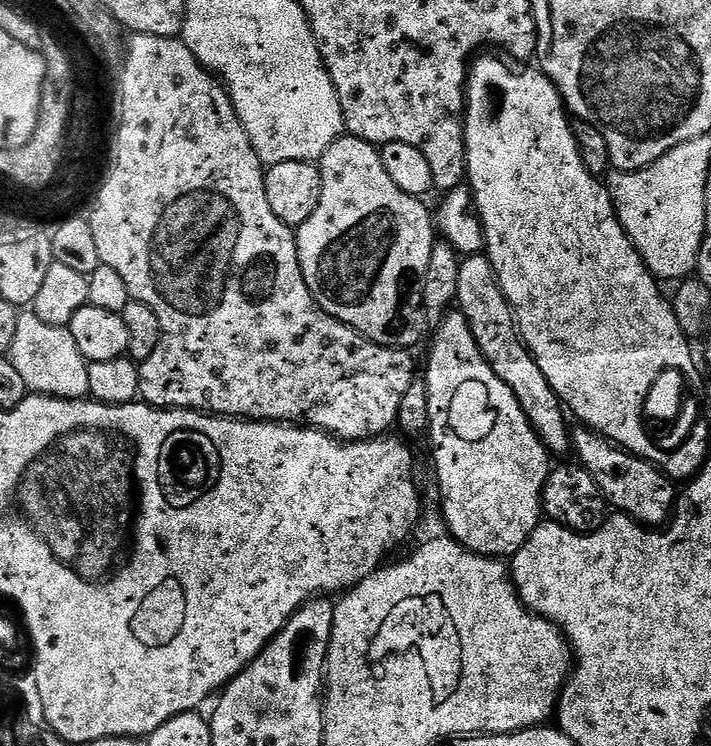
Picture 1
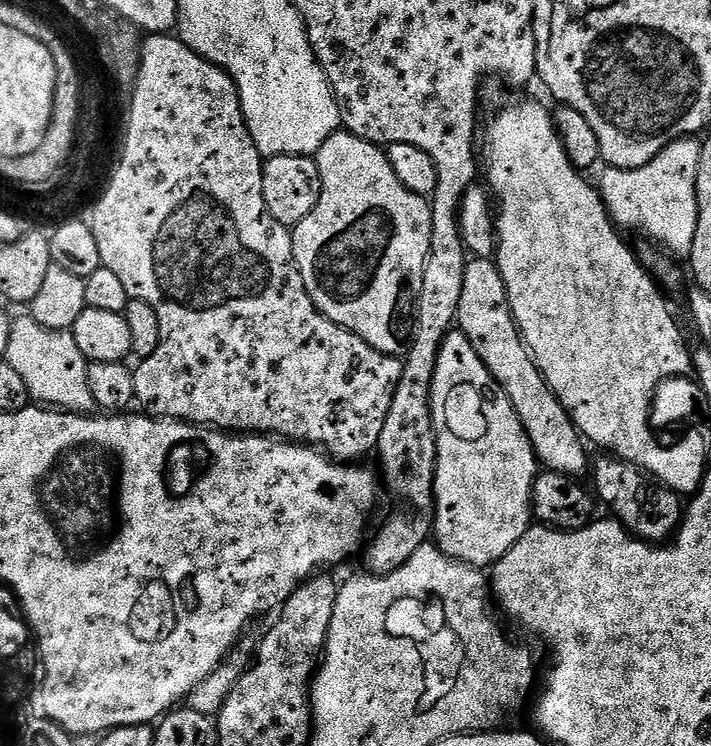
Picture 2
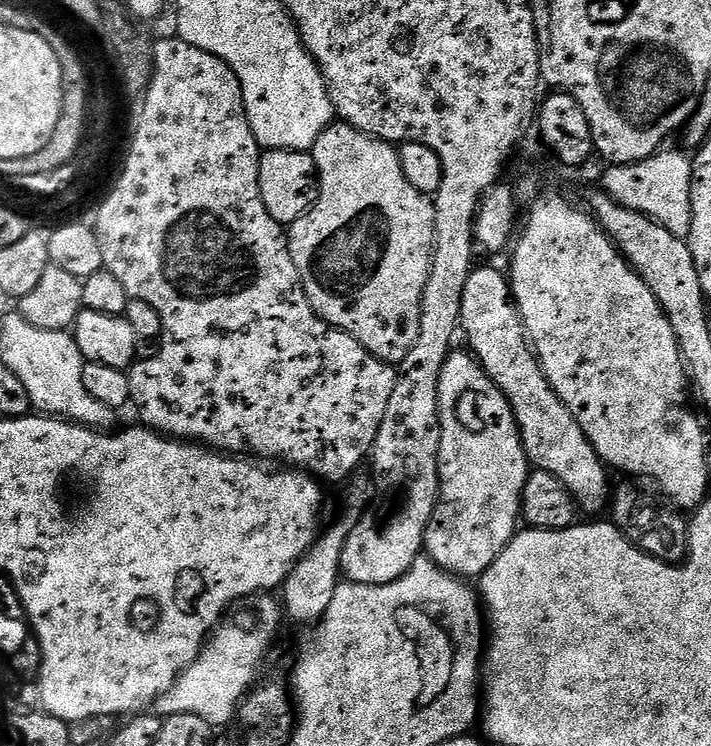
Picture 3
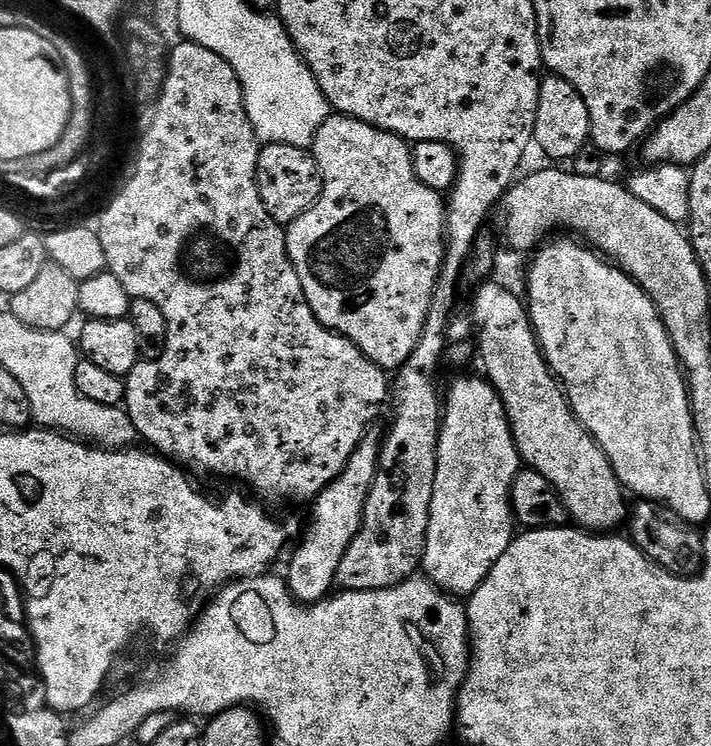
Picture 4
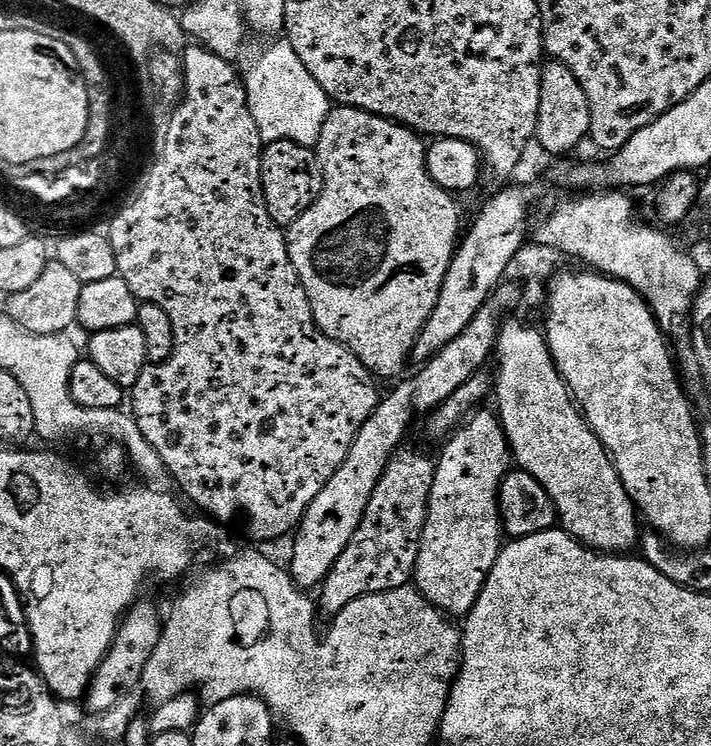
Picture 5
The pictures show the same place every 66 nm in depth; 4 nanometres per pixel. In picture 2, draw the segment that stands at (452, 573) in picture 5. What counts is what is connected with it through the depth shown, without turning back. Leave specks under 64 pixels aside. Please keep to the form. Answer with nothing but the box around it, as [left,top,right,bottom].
[432,330,538,570]

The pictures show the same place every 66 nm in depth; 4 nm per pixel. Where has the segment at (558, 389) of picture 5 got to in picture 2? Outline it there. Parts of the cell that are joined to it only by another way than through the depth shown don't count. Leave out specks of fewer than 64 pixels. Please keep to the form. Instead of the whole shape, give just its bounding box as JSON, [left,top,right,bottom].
[456,259,590,477]

